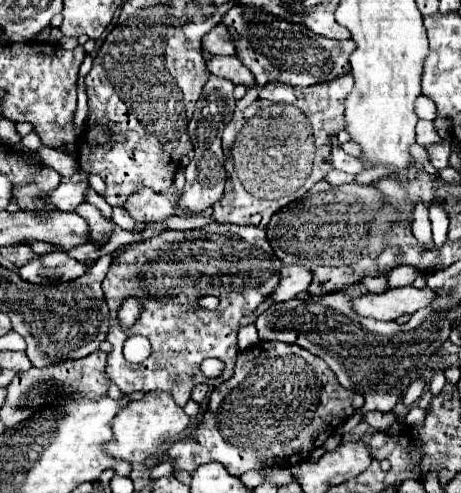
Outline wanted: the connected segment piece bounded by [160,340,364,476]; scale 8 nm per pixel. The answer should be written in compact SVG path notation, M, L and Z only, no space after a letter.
M262 340L262 342L254 344L254 346L250 346L248 350L240 350L240 352L238 352L238 358L236 358L236 366L234 366L234 376L232 376L230 380L226 380L222 386L218 386L218 388L212 390L210 402L208 402L208 410L206 410L206 414L204 414L200 426L196 428L196 434L192 436L194 442L186 442L188 454L184 454L184 444L182 444L182 452L176 452L174 448L170 448L160 460L174 458L174 460L176 460L176 470L188 470L188 472L192 472L194 466L200 466L200 464L206 464L206 462L212 462L212 460L214 460L214 462L224 464L224 468L226 468L228 474L232 474L232 476L240 476L240 474L244 474L244 472L248 472L248 470L262 470L262 468L290 468L290 466L294 466L294 464L298 464L298 462L306 462L306 460L310 458L312 450L320 448L332 434L336 434L338 428L340 428L358 408L362 408L362 404L364 404L364 398L362 398L360 394L350 392L350 390L346 390L344 386L340 386L336 374L326 366L326 362L322 362L322 358L310 354L306 348L296 346L296 344L266 342L266 340Z

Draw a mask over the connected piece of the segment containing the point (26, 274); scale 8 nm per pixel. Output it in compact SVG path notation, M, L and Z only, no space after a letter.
M54 252L54 254L34 258L34 262L28 262L26 266L22 266L18 274L22 274L26 282L58 284L58 282L80 278L84 274L84 266L62 252Z

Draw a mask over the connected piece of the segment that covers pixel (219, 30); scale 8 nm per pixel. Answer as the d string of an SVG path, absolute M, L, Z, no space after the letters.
M221 24L214 26L210 32L202 36L202 48L210 54L234 54L234 44L230 38L230 32Z

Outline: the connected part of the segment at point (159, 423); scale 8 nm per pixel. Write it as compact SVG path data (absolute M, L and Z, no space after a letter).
M152 392L146 394L142 400L134 400L126 410L120 410L120 414L112 422L114 430L114 442L106 444L106 452L114 454L114 458L122 458L128 462L144 462L150 456L156 454L156 450L172 436L178 436L188 430L190 416L174 404L174 398L166 392Z

